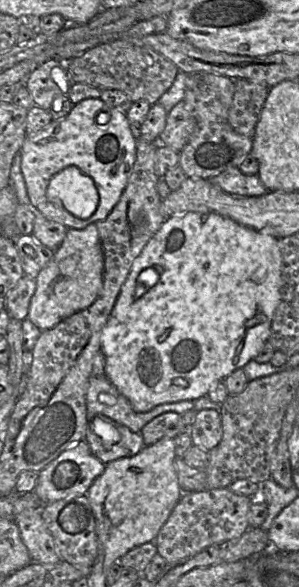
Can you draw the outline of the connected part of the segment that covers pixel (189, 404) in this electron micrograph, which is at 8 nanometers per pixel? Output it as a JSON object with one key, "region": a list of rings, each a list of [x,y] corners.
{"region":[[[99,351],[94,357],[92,372],[89,377],[89,386],[86,394],[88,422],[97,415],[104,415],[111,418],[115,422],[128,427],[133,432],[140,433],[142,428],[148,422],[162,413],[172,411],[182,415],[186,411],[194,408],[195,400],[183,400],[179,402],[160,404],[147,412],[134,411],[128,399],[118,391],[118,389],[106,376],[105,363],[106,358],[104,353]]]}

